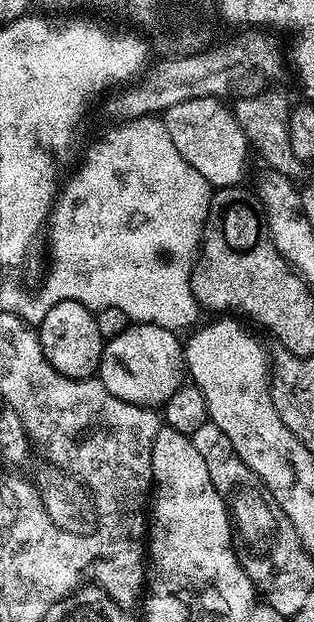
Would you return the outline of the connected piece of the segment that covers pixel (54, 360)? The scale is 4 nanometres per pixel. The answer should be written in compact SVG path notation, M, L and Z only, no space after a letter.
M62 301L46 309L42 315L43 322L37 325L37 332L41 351L47 362L66 377L78 381L94 378L99 371L99 361L103 358L105 344L105 339L97 327L95 313L76 301Z

